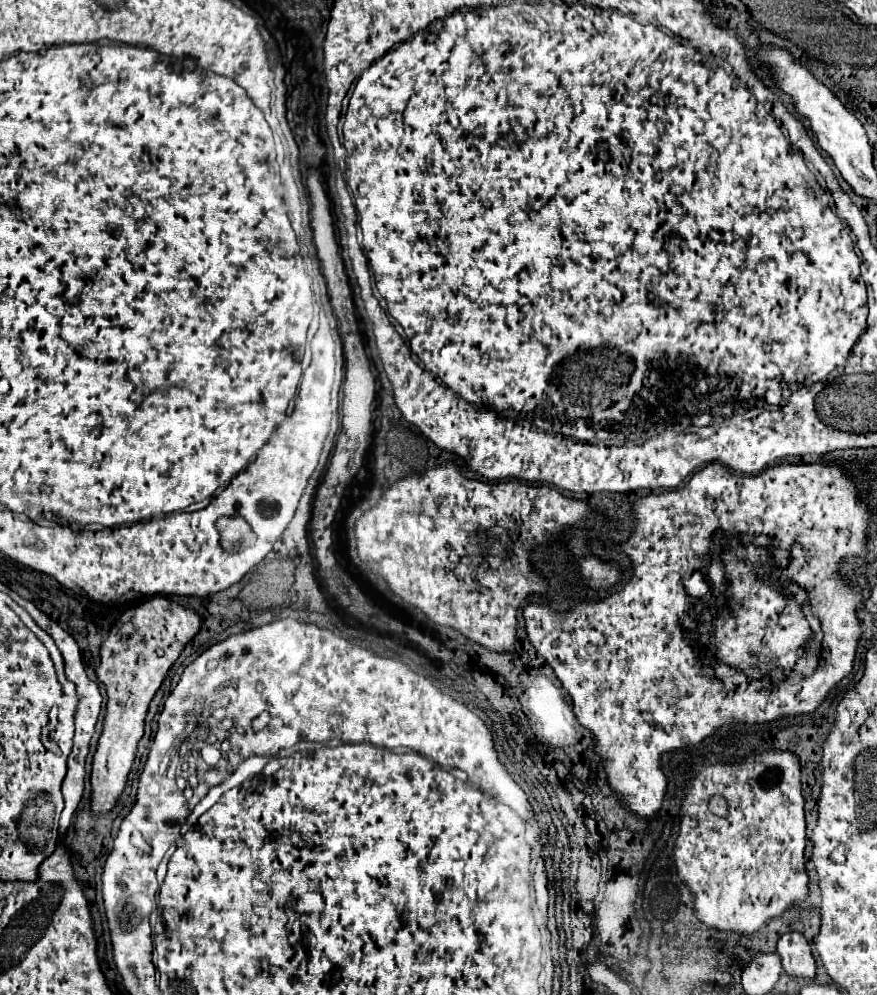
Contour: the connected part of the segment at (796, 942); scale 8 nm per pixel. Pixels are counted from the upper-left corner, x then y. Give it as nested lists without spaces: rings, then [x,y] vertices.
[[[784,933],[778,939],[776,953],[782,957],[782,967],[788,975],[802,977],[802,979],[814,979],[816,977],[814,955],[812,955],[810,945],[808,945],[804,935]]]

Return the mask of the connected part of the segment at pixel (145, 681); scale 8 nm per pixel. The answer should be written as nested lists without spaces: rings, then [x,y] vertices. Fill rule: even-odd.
[[[152,597],[136,609],[128,609],[122,615],[122,623],[112,629],[108,639],[102,643],[100,651],[100,665],[96,669],[98,679],[106,685],[106,715],[104,715],[104,731],[98,739],[98,747],[94,753],[92,763],[92,801],[90,809],[92,815],[104,815],[116,807],[120,801],[130,769],[136,759],[136,747],[144,733],[144,719],[148,705],[162,685],[168,669],[182,653],[184,645],[198,633],[200,629],[200,615],[192,609],[186,609],[166,597]],[[131,622],[134,633],[126,637],[118,637],[118,627],[122,623]]]

